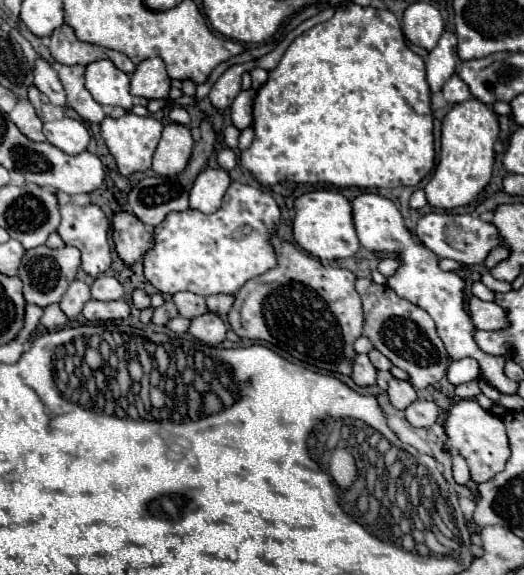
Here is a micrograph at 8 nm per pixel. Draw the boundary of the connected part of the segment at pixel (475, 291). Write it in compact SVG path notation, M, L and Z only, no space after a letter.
M476 281L476 283L472 285L472 295L476 295L476 297L482 299L482 301L494 301L494 293L492 293L482 281Z

